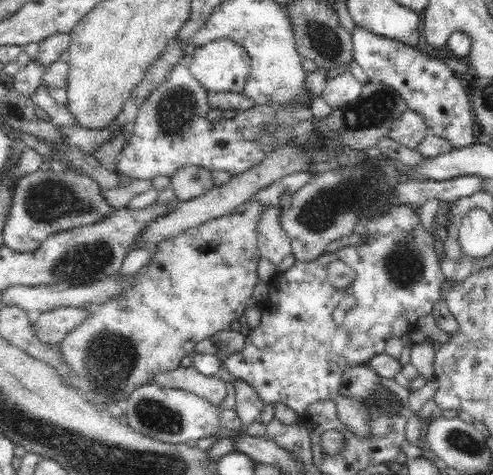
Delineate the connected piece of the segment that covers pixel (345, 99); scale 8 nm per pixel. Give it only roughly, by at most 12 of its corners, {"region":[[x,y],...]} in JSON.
{"region":[[349,70],[325,82],[321,98],[335,109],[356,100],[362,85]]}

